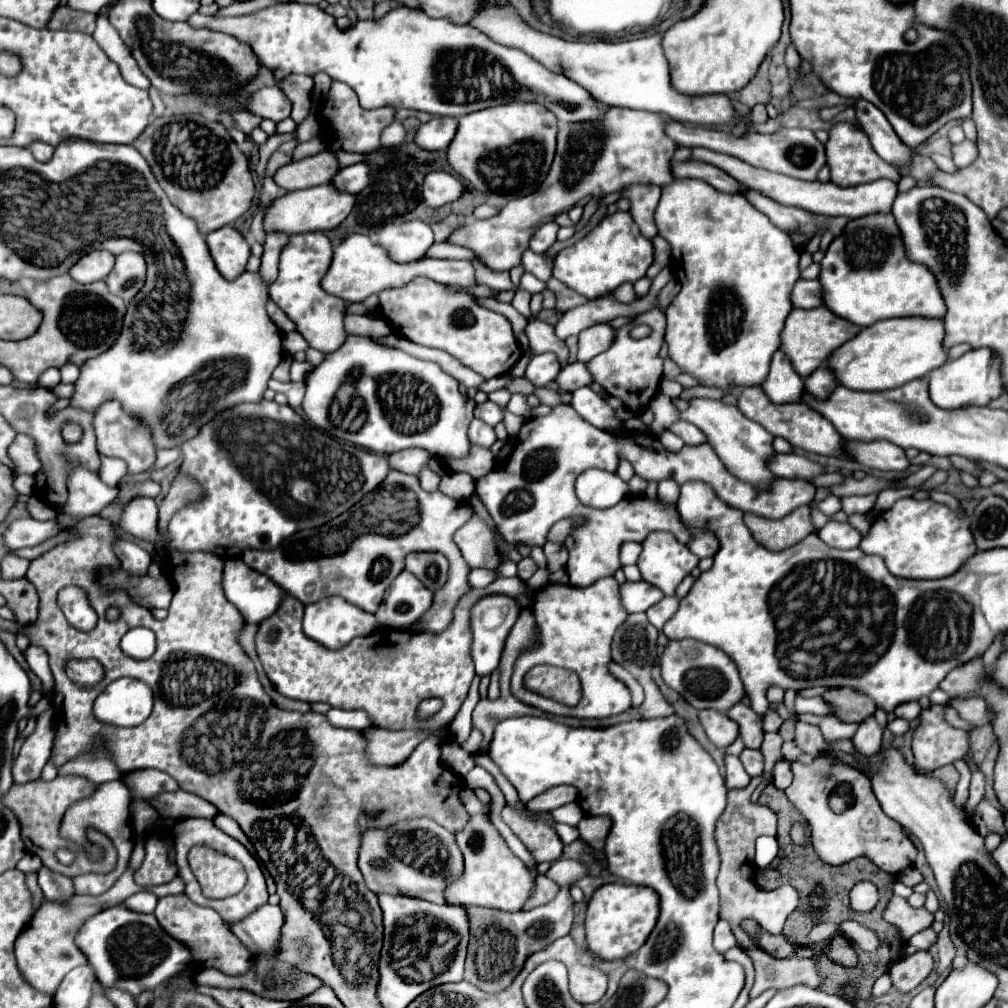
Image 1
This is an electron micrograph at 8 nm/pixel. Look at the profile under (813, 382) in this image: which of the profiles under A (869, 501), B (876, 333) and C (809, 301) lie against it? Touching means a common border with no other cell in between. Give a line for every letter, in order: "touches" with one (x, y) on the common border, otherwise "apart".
A: apart
B: touches (832, 373)
C: apart

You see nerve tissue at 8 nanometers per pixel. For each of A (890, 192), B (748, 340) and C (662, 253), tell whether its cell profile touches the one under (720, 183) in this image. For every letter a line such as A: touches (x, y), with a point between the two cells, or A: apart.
A: touches (722, 170)
B: touches (709, 184)
C: apart

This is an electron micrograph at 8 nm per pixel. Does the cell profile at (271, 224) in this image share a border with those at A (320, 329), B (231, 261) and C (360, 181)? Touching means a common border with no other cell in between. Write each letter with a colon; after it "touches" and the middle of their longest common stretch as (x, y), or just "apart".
A: touches (308, 232)
B: apart
C: touches (340, 190)

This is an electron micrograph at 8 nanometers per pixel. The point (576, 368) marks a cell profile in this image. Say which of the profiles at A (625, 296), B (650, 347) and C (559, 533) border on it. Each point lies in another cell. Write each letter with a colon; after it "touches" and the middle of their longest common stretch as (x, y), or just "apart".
A: apart
B: touches (589, 372)
C: apart

